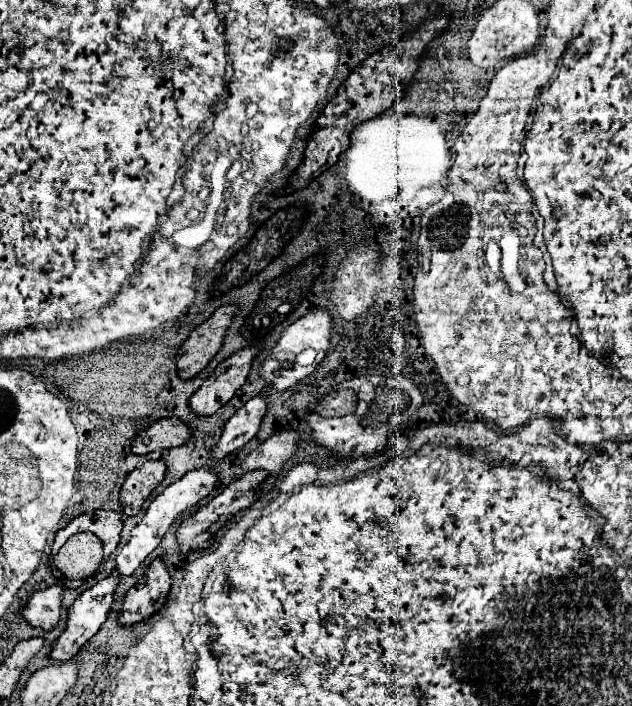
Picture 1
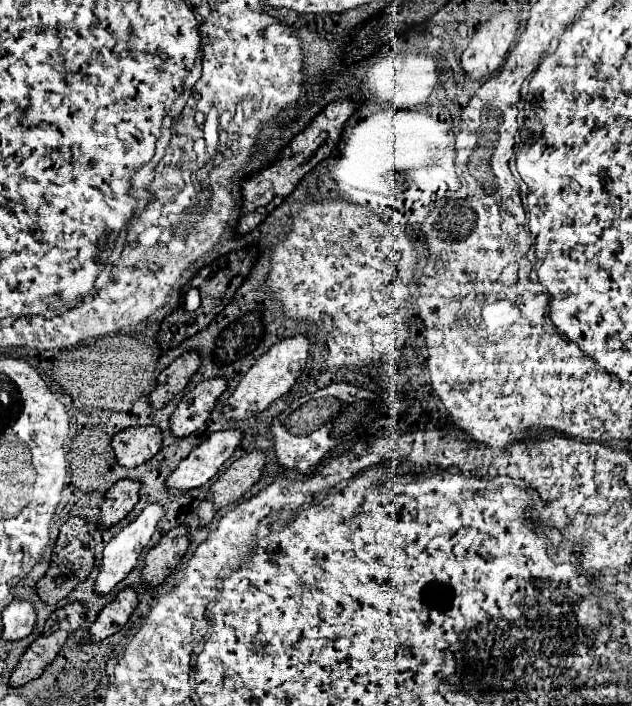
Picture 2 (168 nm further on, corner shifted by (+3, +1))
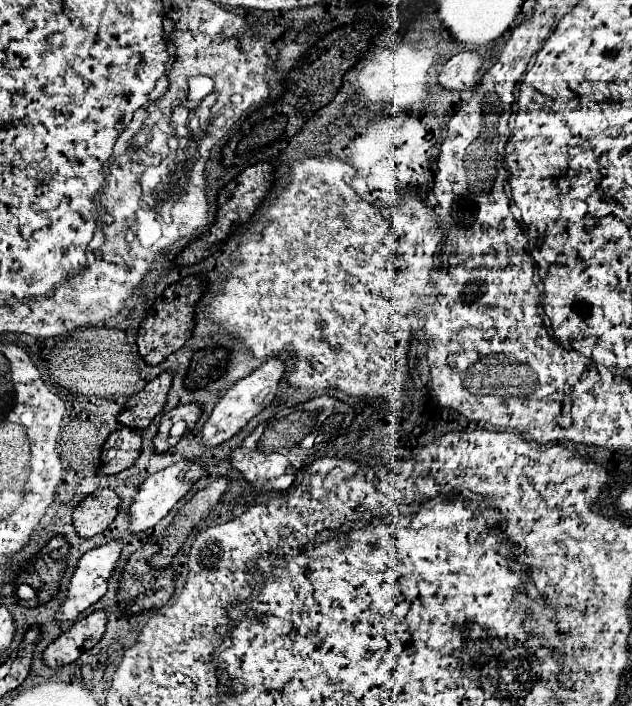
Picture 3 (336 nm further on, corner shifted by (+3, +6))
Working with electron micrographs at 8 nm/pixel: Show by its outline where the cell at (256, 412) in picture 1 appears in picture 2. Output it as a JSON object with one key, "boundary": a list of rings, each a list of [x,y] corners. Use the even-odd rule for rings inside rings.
{"boundary":[[[227,430],[227,432],[215,432],[209,438],[205,438],[167,476],[165,480],[167,490],[185,494],[209,482],[217,474],[221,464],[235,452],[237,444],[241,442],[241,436],[243,434],[239,430]]]}

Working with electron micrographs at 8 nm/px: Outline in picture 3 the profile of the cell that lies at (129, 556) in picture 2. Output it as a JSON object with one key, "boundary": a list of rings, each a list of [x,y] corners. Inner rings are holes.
{"boundary":[[[113,539],[97,549],[87,551],[81,557],[69,583],[69,595],[59,609],[59,619],[77,619],[81,611],[91,607],[105,595],[109,579],[119,563],[121,551],[123,543],[119,539]]]}

